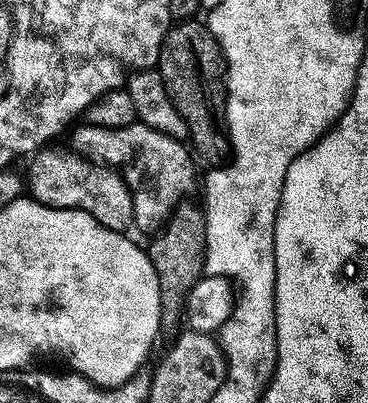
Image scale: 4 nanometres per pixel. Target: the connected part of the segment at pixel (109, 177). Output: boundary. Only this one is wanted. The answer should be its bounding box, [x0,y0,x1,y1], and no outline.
[28,147,134,230]

